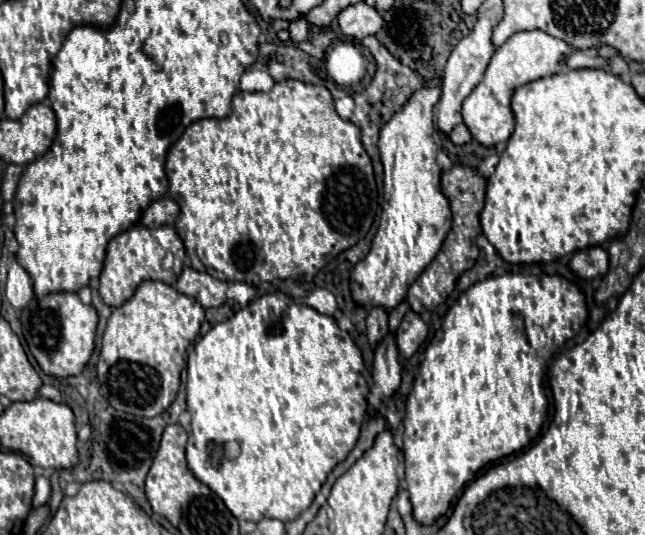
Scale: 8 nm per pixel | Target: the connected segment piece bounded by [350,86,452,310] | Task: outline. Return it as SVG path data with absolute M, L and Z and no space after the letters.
M438 86L418 90L380 130L378 148L384 173L382 220L368 256L356 264L350 278L352 298L362 306L380 300L380 304L388 304L388 310L392 310L406 296L412 280L434 260L452 226L450 204L440 188L442 170L436 162L434 106L438 98Z

